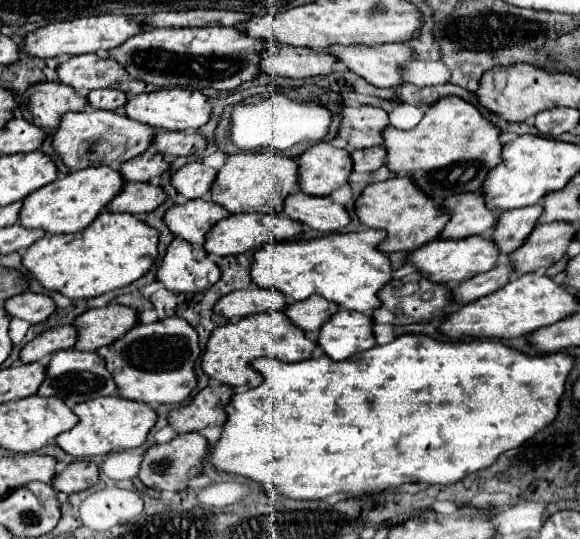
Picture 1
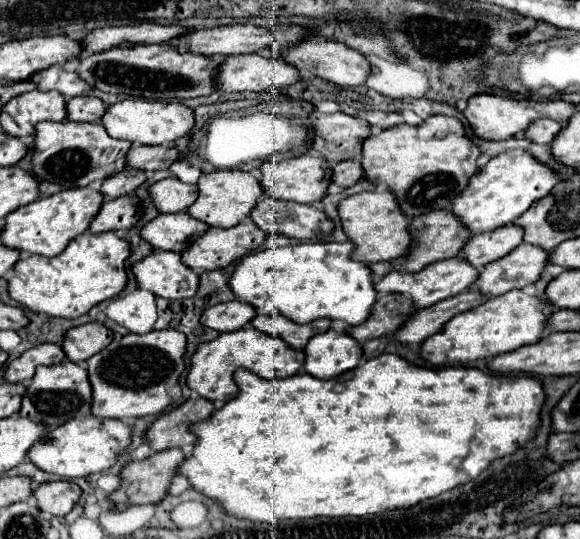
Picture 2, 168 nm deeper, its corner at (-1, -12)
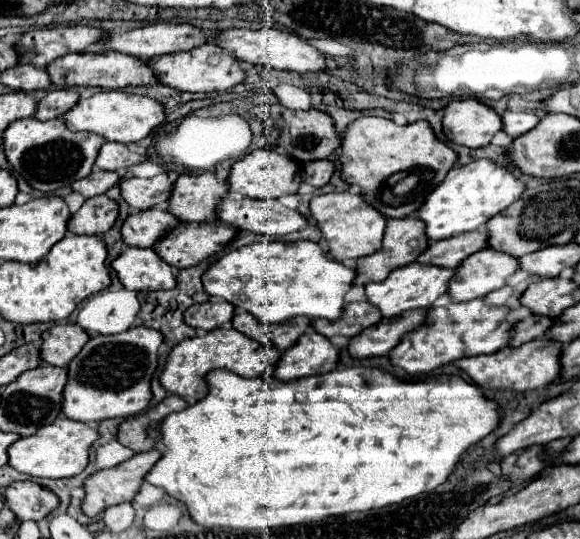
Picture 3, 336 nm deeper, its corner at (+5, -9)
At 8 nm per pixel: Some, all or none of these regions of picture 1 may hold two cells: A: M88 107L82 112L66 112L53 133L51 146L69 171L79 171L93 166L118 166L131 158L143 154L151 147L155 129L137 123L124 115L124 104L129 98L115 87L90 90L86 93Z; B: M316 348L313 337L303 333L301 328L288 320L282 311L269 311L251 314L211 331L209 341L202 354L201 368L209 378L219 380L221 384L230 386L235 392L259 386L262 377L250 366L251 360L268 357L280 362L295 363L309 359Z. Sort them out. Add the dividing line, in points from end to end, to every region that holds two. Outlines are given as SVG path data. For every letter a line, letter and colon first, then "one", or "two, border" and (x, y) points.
A: two, border (87, 108), (104, 109), (120, 110)
B: one

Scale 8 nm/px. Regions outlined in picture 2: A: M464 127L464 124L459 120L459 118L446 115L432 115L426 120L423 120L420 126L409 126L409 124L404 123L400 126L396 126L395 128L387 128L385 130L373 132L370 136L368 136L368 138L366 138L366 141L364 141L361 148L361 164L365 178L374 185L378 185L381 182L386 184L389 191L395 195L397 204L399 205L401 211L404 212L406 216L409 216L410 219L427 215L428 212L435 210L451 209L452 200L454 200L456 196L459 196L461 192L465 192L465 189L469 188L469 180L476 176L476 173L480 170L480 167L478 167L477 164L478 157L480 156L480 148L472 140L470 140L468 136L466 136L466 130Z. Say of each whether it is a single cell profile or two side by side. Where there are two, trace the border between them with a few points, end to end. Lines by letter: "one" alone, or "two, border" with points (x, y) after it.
A: one

